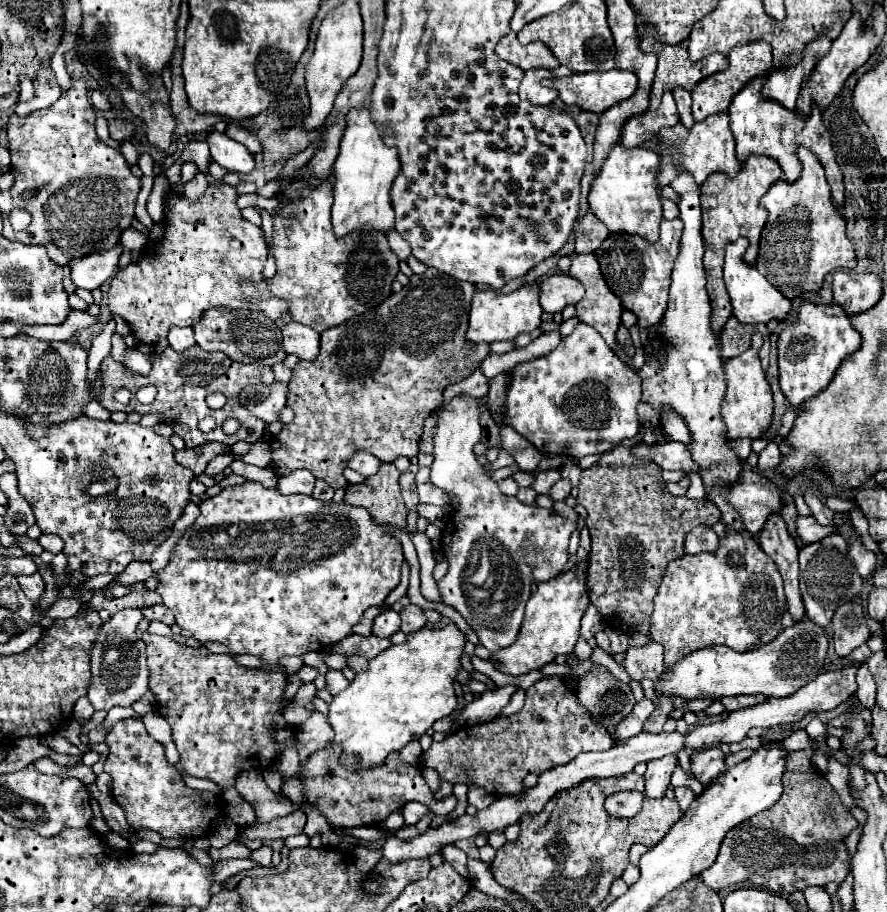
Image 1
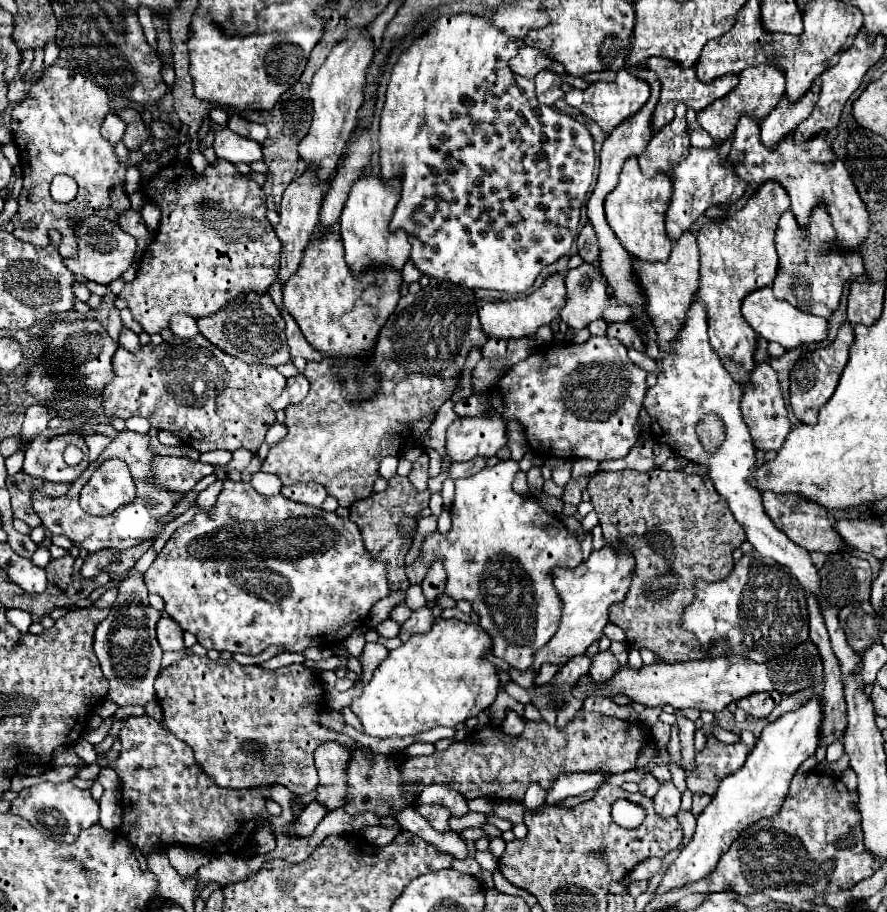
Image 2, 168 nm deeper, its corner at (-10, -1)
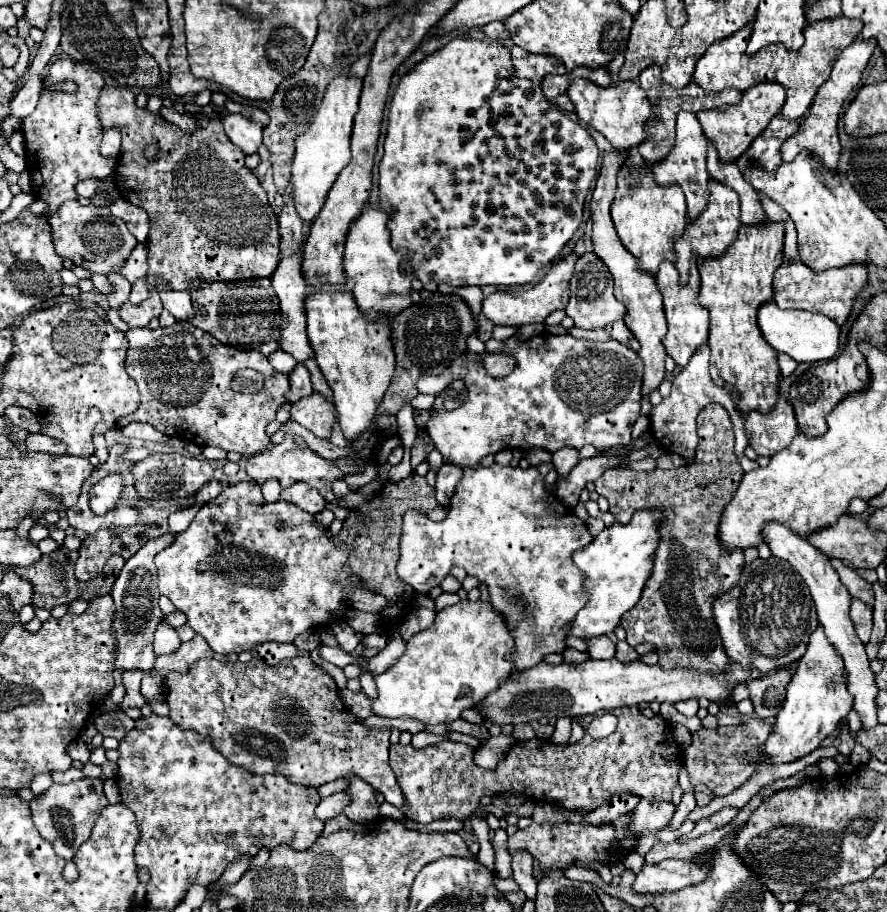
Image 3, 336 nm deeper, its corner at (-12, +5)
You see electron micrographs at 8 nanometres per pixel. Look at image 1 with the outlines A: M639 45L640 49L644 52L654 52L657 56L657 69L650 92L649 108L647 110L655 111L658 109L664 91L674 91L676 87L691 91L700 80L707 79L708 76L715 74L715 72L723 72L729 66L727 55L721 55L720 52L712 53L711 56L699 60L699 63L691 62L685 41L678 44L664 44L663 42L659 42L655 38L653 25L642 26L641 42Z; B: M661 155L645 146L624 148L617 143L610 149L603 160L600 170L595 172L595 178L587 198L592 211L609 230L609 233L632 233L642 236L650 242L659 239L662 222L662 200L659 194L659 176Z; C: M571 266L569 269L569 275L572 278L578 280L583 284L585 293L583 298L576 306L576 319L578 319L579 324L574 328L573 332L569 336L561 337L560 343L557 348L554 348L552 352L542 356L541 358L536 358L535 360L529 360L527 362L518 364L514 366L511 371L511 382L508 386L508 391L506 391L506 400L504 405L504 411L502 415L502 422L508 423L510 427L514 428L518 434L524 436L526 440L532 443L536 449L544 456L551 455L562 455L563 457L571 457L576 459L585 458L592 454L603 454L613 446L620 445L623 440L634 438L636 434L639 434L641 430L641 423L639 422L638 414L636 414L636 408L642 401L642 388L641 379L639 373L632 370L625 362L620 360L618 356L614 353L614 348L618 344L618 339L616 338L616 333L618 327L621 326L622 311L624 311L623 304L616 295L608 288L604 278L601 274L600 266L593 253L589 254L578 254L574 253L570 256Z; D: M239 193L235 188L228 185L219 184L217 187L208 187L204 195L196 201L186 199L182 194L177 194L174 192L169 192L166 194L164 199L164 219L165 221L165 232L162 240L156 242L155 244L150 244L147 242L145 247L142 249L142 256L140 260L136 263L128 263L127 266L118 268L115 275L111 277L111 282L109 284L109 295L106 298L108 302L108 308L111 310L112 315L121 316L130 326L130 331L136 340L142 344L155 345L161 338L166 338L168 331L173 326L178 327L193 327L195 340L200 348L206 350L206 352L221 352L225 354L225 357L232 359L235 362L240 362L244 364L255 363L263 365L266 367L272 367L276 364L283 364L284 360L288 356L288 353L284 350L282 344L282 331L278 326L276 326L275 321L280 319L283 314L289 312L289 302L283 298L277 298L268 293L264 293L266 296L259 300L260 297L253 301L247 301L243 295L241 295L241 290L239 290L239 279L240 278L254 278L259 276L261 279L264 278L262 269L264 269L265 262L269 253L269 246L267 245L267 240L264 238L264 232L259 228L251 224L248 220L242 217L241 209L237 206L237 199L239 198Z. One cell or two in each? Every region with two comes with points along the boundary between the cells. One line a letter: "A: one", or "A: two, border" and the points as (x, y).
A: one
B: one
C: two, border (579, 322), (589, 323), (611, 349)
D: two, border (274, 321), (261, 311), (215, 306), (205, 311), (193, 327)

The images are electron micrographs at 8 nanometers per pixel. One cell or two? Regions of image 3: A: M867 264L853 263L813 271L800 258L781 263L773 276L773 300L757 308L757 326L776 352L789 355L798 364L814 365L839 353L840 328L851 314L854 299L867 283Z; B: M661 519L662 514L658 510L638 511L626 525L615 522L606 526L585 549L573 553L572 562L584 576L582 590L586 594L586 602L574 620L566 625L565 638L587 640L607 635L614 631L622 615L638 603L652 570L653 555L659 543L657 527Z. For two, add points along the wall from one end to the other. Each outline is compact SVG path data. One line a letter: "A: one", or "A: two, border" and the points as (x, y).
A: two, border (773, 299), (781, 308), (810, 310), (825, 314), (838, 326)
B: one

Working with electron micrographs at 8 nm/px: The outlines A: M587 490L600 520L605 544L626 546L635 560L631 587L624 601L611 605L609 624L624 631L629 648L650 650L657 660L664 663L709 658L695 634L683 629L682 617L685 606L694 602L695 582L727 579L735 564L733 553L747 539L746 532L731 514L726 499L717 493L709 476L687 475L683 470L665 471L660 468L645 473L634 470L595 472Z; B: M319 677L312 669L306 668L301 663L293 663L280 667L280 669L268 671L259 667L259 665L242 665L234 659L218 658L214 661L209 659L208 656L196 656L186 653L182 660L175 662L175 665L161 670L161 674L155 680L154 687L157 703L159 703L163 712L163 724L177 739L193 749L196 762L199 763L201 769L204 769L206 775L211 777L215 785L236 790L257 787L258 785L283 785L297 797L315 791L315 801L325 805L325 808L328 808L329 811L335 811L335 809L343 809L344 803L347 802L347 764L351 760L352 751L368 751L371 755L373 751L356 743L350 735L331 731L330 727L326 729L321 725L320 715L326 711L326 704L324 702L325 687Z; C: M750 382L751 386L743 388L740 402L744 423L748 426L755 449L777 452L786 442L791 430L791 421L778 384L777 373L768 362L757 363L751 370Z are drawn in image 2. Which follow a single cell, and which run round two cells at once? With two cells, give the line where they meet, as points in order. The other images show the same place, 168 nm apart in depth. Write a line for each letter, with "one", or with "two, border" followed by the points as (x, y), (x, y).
A: one
B: two, border (351, 752), (334, 740), (324, 741), (314, 750), (314, 766), (318, 776), (315, 790)
C: one

